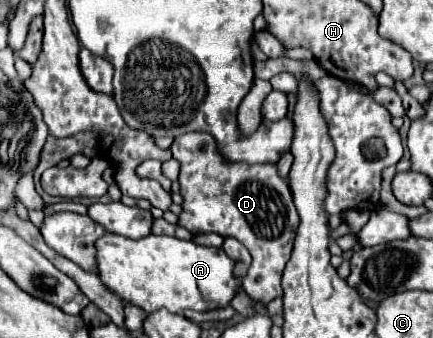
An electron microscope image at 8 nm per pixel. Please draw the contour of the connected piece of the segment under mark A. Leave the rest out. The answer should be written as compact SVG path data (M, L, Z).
M116 233L102 235L94 247L98 277L106 289L118 295L124 303L132 303L146 313L158 309L182 313L184 309L212 311L228 307L240 287L240 281L232 273L234 261L230 261L224 249L204 247L168 235L150 235L134 241Z

